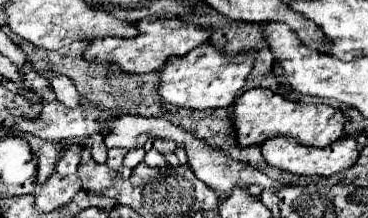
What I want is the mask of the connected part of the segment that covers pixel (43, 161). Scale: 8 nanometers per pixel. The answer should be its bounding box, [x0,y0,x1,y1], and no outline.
[34,142,68,184]

